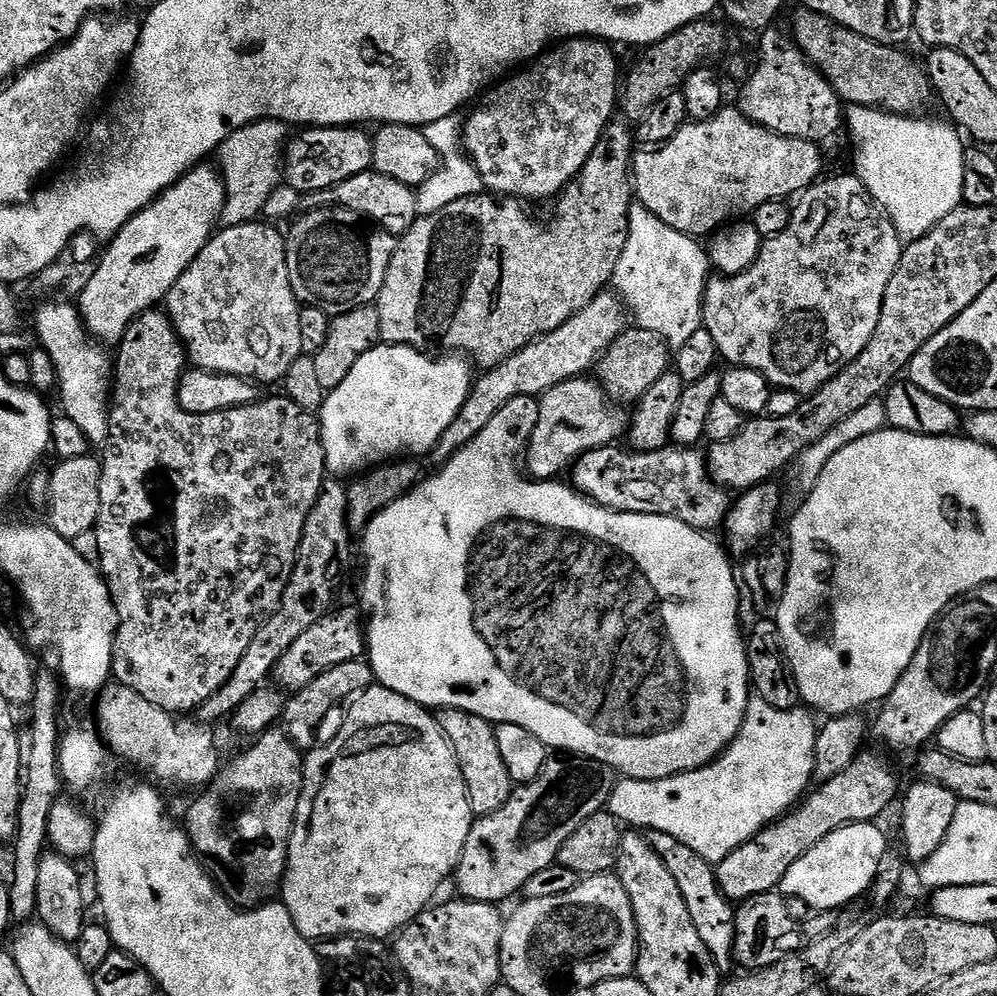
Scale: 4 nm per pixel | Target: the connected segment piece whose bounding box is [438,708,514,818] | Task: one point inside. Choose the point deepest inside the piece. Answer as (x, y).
(473, 738)

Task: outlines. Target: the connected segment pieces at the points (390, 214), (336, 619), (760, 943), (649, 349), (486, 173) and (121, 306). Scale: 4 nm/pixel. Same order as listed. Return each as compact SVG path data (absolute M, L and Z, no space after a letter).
M374 170L354 174L354 178L346 178L346 182L338 182L338 186L321 192L305 192L302 204L308 210L335 206L358 212L365 220L389 229L397 238L405 236L410 226L414 226L416 217L420 215L415 188L402 182L394 182L394 178L386 178L386 174L378 174Z
M338 608L329 611L328 615L318 622L314 622L314 626L310 626L310 630L306 630L306 634L296 639L290 645L290 650L286 650L282 658L278 658L274 680L277 680L275 683L285 693L300 692L306 686L310 686L310 682L314 682L318 674L326 674L326 670L334 670L334 666L342 666L342 662L358 660L365 655L366 628L362 623L361 609Z
M779 891L758 894L749 900L739 901L736 908L732 954L735 963L741 964L741 969L757 972L766 966L774 966L774 962L802 950L811 940L826 935L838 923L836 912L825 912L813 915L813 920L803 924L802 921L796 920L787 903L789 904L789 901Z
M635 326L625 327L620 336L601 355L594 365L594 376L609 401L624 406L635 405L636 401L654 386L655 380L670 368L668 343L650 330Z
M591 38L557 43L543 56L513 71L479 97L468 120L466 116L463 121L462 143L489 193L521 202L551 201L559 197L565 186L582 170L582 166L586 166L586 158L594 154L594 146L598 146L605 128L613 123L612 111L615 113L618 108L616 56L611 50L605 41Z
M197 166L186 173L176 184L171 184L150 206L134 214L134 218L130 218L130 222L122 226L117 236L107 241L108 249L105 250L104 257L95 261L94 278L90 278L90 283L86 285L86 290L82 290L78 301L80 319L84 321L89 337L95 338L101 345L119 345L134 318L155 309L159 305L156 304L159 300L160 303L167 301L168 291L174 286L174 282L182 278L190 262L198 258L200 251L212 239L224 205L224 179L215 167L208 167Z

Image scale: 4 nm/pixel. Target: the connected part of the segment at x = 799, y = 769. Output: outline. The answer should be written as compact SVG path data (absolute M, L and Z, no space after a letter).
M749 695L740 732L735 742L718 759L711 760L701 768L661 780L617 779L606 811L629 829L671 834L678 838L678 842L690 846L694 854L702 854L706 862L714 866L720 864L731 852L738 850L738 846L754 839L763 828L776 823L789 810L795 809L809 791L808 783L813 783L816 774L814 758L818 728L815 723L804 724L804 712L803 707L793 708L791 712L778 710L760 696Z

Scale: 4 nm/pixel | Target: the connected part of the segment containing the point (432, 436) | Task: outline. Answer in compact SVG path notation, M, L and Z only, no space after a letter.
M384 342L354 362L354 370L346 374L346 382L327 393L324 407L318 413L320 441L324 444L324 466L333 477L352 478L382 464L401 458L427 457L431 453L442 434L446 434L446 426L454 422L458 410L466 402L474 379L467 359L456 354L444 355L448 356L431 360L423 356L416 346Z

